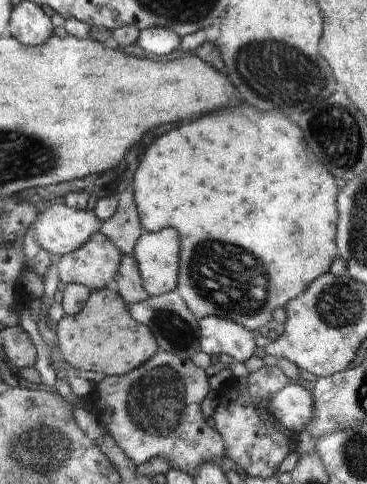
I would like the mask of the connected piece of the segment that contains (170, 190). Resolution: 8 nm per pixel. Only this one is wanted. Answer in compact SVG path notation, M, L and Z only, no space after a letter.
M243 102L233 108L215 110L207 116L201 116L189 124L179 126L177 130L163 134L147 148L145 158L134 169L131 188L134 192L140 223L145 232L154 233L167 227L174 228L178 232L181 250L178 285L175 291L184 300L192 314L198 318L215 315L232 320L258 335L259 328L272 319L271 312L275 308L284 307L292 298L304 293L313 280L330 272L329 267L339 257L335 240L338 221L335 202L337 202L339 188L335 184L335 178L325 170L323 164L317 162L315 154L305 144L299 126L293 124L287 116L281 116L281 112L259 112L257 108L251 108Z

